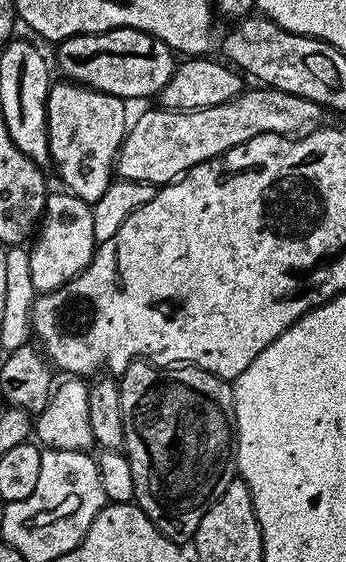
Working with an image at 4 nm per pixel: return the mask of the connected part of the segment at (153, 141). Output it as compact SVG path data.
M268 87L253 88L257 89L246 88L235 99L219 103L219 107L188 111L154 107L139 114L137 122L128 126L121 144L116 176L123 181L139 181L142 185L168 185L191 167L223 155L231 151L231 147L255 139L255 135L274 133L300 137L326 120L326 110L319 103L311 103L311 99Z

